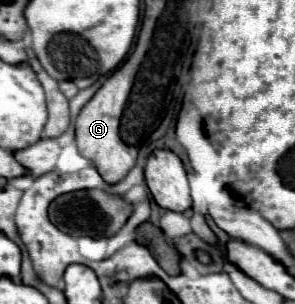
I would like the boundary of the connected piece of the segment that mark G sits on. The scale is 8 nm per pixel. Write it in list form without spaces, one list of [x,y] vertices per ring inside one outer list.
[[[118,68],[100,86],[100,90],[92,96],[92,100],[82,108],[82,112],[76,118],[76,142],[78,142],[80,154],[90,158],[96,164],[102,178],[110,184],[114,184],[116,180],[122,180],[128,174],[128,170],[136,164],[136,156],[138,156],[138,150],[134,146],[128,146],[120,138],[120,116],[128,100],[130,88],[134,84],[136,72],[138,68]]]

